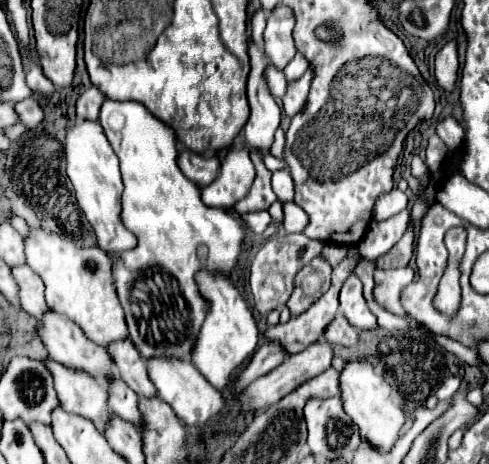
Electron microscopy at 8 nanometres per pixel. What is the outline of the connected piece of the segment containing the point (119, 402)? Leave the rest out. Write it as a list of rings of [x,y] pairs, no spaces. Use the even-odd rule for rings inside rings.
[[[116,376],[116,380],[112,380],[112,384],[106,384],[108,388],[108,406],[112,408],[112,412],[116,412],[120,418],[130,420],[136,424],[136,428],[140,426],[140,412],[138,412],[138,396],[134,390],[130,390],[122,378]]]

